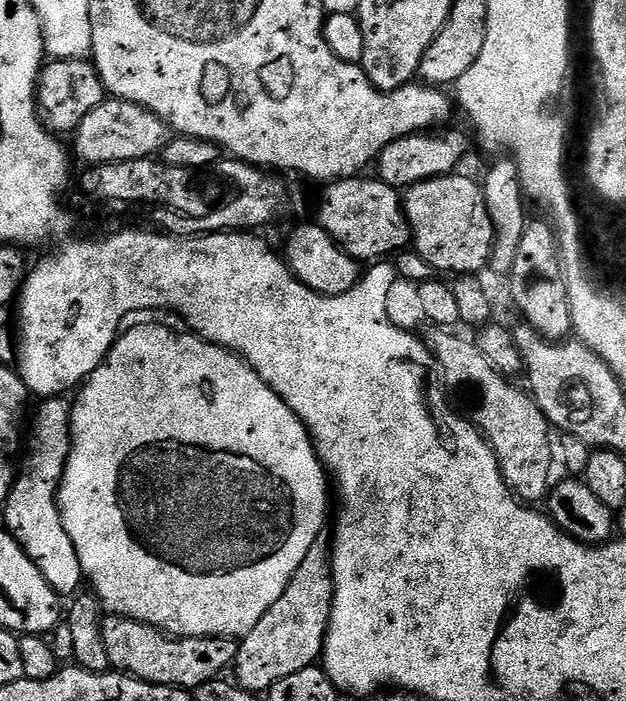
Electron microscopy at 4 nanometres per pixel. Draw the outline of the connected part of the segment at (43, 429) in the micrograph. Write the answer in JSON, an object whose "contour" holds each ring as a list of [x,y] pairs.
{"contour":[[[45,399],[36,417],[35,412],[31,417],[26,455],[19,465],[8,501],[2,505],[2,524],[20,543],[21,550],[31,558],[34,566],[38,566],[42,578],[46,578],[57,596],[72,598],[81,591],[80,583],[83,585],[86,577],[82,562],[78,562],[74,542],[70,542],[70,534],[66,534],[66,526],[62,526],[60,517],[60,481],[64,479],[68,455],[72,449],[72,409],[69,401],[64,400],[67,399]]]}

